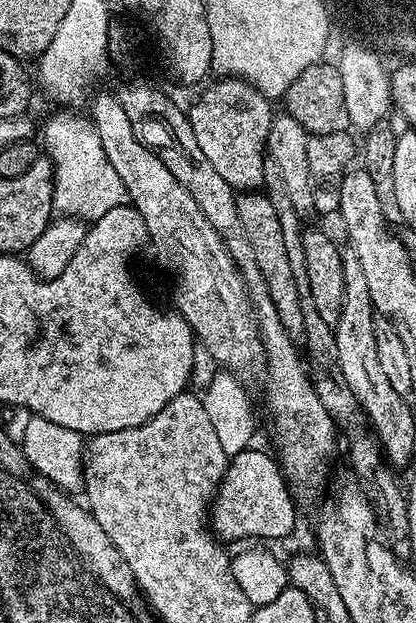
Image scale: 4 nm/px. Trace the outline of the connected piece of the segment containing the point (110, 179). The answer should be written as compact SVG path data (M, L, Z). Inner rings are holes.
M58 110L44 128L45 155L52 164L52 207L57 215L94 221L129 203L122 178L110 164L91 119Z

